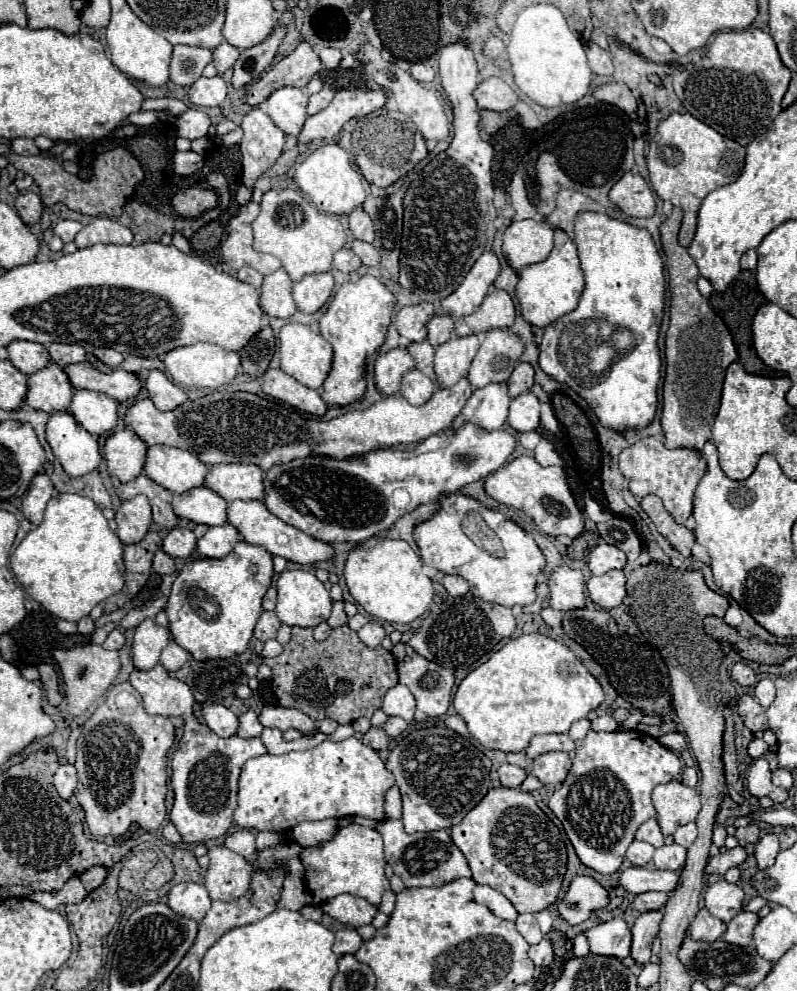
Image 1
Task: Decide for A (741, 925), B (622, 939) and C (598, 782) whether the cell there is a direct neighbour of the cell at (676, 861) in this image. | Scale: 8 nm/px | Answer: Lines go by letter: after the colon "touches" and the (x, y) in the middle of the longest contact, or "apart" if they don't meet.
A: apart
B: apart
C: apart

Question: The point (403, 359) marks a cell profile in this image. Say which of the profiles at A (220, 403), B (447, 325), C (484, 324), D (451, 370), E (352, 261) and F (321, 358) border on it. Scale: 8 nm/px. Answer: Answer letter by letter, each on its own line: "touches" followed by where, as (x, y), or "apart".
A: touches (390, 395)
B: apart
C: apart
D: apart
E: apart
F: apart

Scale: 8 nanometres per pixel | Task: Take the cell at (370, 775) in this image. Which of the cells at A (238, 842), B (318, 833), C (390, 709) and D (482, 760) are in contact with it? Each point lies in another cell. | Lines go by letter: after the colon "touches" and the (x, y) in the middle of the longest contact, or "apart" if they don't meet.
A: touches (249, 829)
B: touches (313, 820)
C: apart
D: touches (390, 772)

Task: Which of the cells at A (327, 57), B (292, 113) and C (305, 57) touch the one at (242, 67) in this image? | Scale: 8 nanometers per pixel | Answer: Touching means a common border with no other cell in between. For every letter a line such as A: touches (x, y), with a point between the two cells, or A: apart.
A: apart
B: apart
C: touches (259, 78)

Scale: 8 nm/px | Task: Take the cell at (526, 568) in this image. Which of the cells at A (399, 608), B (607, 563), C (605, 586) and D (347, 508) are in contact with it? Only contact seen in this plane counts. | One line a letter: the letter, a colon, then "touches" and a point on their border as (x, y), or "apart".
A: touches (420, 557)
B: apart
C: apart
D: touches (448, 494)

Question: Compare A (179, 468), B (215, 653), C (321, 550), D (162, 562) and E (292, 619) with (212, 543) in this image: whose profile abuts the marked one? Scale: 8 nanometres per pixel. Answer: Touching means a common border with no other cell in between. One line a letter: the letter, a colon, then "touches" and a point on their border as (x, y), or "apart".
A: apart
B: touches (219, 557)
C: touches (236, 528)
D: apart
E: apart

